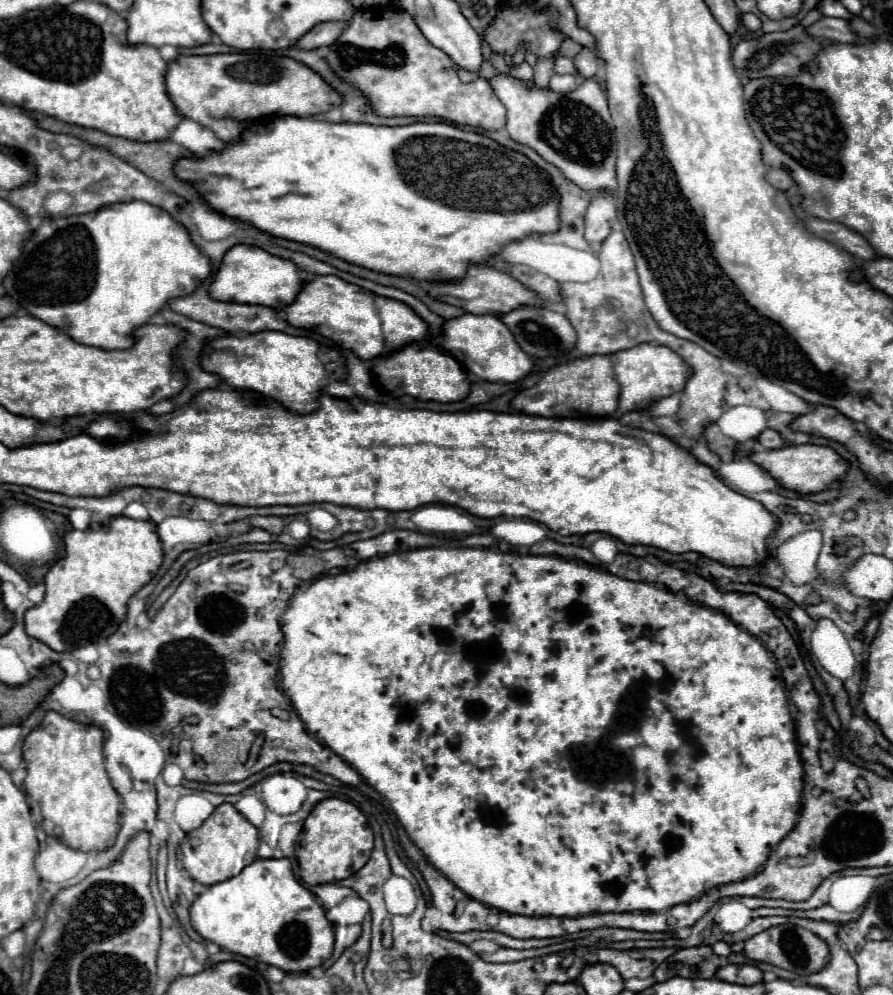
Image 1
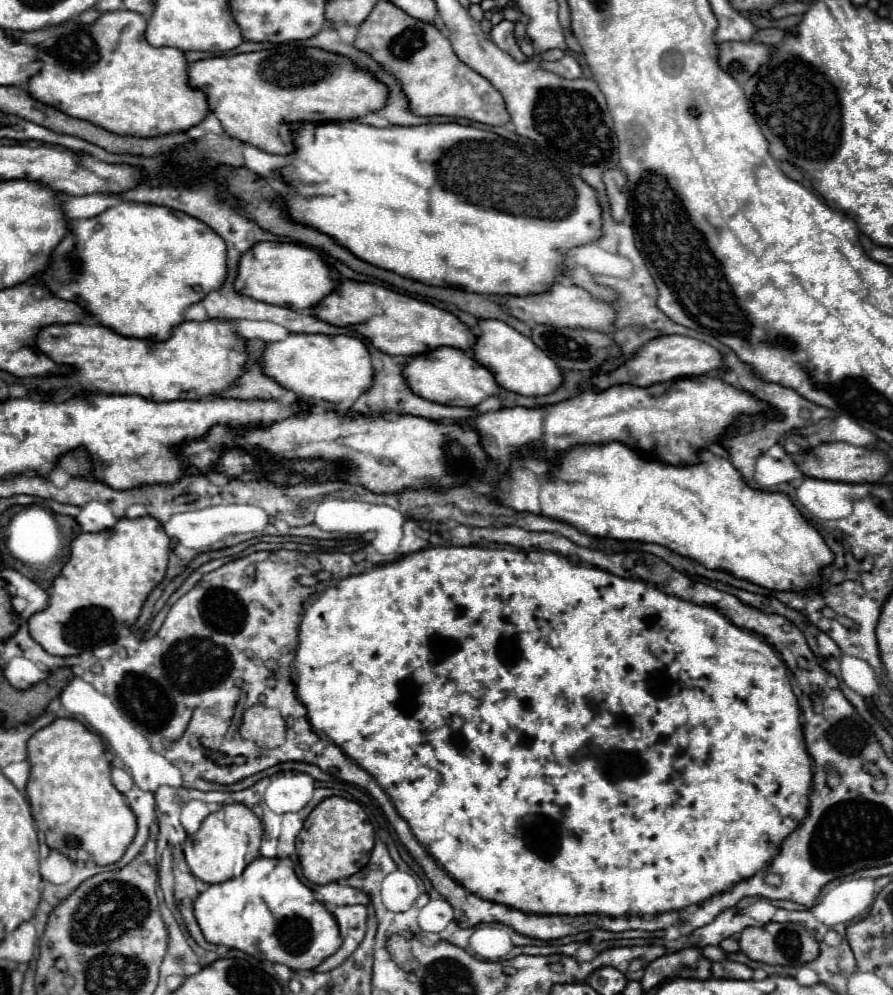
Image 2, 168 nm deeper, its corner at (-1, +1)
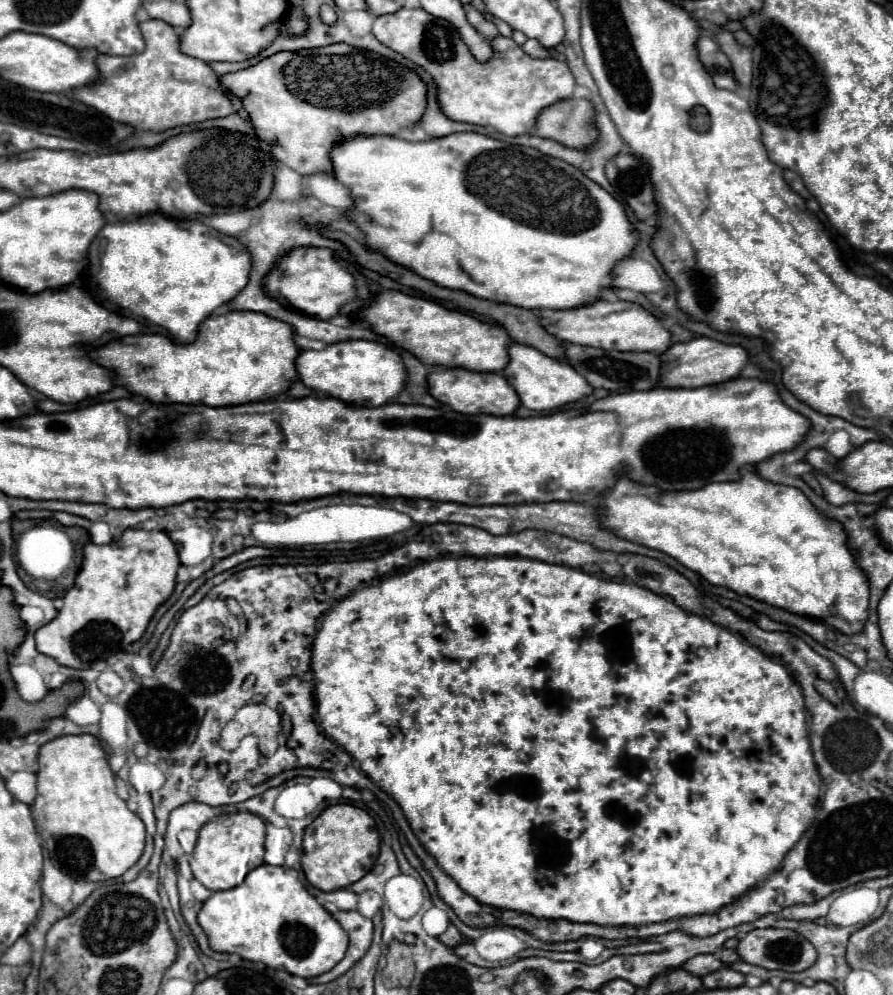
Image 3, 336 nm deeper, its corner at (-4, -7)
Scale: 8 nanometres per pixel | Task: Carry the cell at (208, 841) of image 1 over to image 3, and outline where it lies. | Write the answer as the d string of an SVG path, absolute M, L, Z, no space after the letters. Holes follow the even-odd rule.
M239 811L233 815L215 817L199 831L199 841L191 853L191 871L197 881L201 881L211 891L233 889L243 883L245 875L263 863L263 841L265 841L265 821L249 811Z

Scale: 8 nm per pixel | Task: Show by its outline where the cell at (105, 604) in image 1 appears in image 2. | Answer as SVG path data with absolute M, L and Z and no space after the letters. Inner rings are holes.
M148 515L138 519L118 519L112 529L100 533L80 533L70 545L70 559L52 583L48 607L28 619L28 631L32 639L40 643L50 655L60 657L80 655L84 651L92 651L98 645L116 641L124 627L132 627L136 623L148 593L164 579L168 553L170 537L164 533L162 525Z

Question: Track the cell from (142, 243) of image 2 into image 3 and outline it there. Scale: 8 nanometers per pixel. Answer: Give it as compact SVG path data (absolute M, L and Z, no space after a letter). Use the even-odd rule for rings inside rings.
M153 213L153 215L145 215L145 217L139 217L139 219L133 219L133 221L127 221L127 223L107 223L99 233L97 237L93 239L91 243L91 249L89 249L89 287L97 291L99 297L107 297L111 299L115 305L119 305L119 311L127 317L133 317L137 319L139 323L147 325L147 327L163 327L169 331L169 335L173 337L173 341L177 343L193 343L197 339L197 333L199 333L199 325L221 305L229 303L239 291L245 289L245 285L249 283L249 271L251 271L251 255L249 251L239 243L237 237L231 237L231 235L225 235L213 227L207 227L203 225L201 221L173 221L169 217L163 217L159 213Z

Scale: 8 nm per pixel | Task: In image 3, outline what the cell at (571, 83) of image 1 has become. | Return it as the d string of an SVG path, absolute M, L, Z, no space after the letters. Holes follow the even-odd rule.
M399 9L397 13L391 15L379 15L373 23L373 35L393 51L401 53L403 57L411 59L415 65L423 67L425 71L431 73L439 87L439 105L447 117L453 121L463 121L463 123L473 123L473 125L483 125L491 127L503 135L515 137L515 135L525 135L535 129L535 121L539 113L545 107L551 107L557 101L571 99L573 97L573 87L575 87L575 77L567 69L565 61L559 59L535 59L529 57L511 37L493 37L491 39L491 49L493 57L489 61L477 61L469 47L463 43L459 37L459 31L445 19L433 17L423 9Z

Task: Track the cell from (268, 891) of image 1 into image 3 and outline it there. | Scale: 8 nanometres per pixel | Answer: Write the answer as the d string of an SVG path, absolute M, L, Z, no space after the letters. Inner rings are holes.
M259 865L253 869L245 881L227 891L215 891L201 907L197 921L201 929L207 933L209 945L213 951L221 953L237 953L247 961L265 963L273 969L285 969L291 975L299 977L317 977L321 973L331 971L345 955L349 937L343 927L327 913L319 901L303 887L295 869L289 867L273 867L273 865Z

